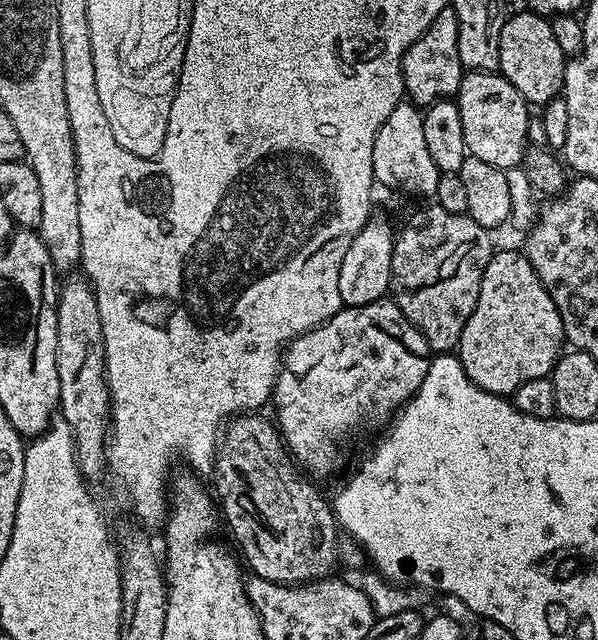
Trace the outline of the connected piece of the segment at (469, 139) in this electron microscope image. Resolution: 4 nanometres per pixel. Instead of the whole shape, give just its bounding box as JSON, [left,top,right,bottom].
[456,72,532,169]

